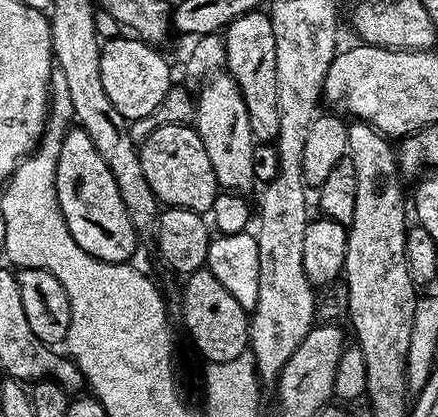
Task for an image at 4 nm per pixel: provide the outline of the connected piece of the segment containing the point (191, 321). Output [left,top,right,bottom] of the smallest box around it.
[181,268,250,363]

